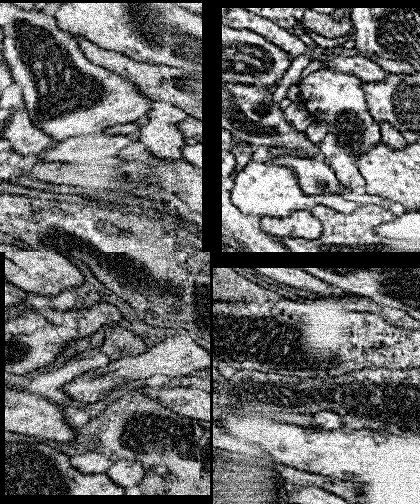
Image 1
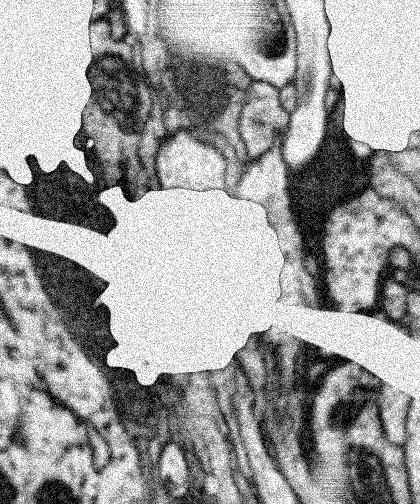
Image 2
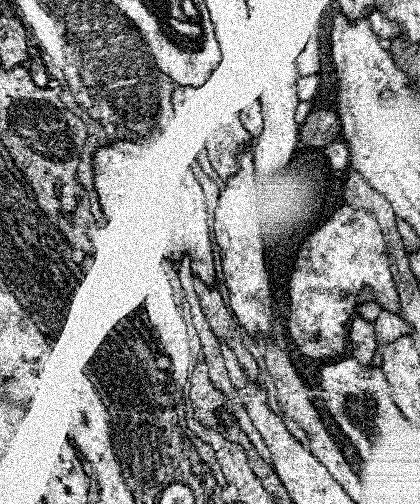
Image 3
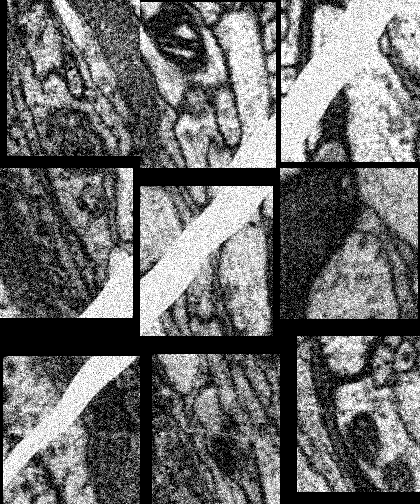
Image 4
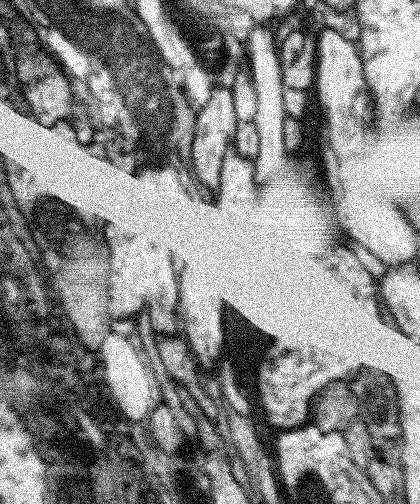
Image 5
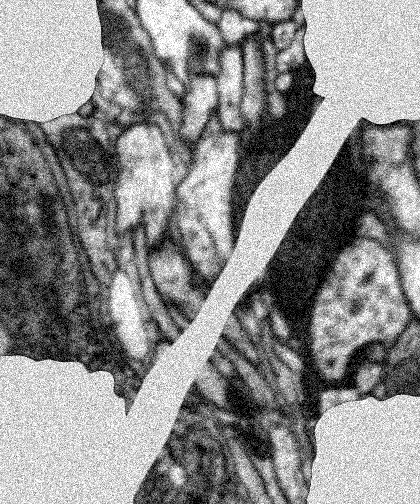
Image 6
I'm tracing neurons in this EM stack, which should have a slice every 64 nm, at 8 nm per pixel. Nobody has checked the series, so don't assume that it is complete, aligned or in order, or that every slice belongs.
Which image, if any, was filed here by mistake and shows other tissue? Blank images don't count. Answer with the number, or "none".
1

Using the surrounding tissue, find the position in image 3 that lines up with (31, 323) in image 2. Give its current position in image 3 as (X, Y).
(9, 336)

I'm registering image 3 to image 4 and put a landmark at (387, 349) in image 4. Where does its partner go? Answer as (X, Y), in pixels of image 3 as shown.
(370, 323)

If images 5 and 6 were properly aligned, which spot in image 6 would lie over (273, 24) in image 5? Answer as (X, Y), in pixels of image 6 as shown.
(263, 19)

